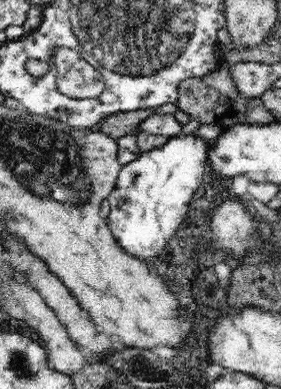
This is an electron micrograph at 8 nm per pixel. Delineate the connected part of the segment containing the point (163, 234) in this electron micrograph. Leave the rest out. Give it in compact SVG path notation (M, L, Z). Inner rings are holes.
M196 133L174 136L161 147L142 152L136 161L122 166L117 187L107 198L111 209L106 223L126 252L141 260L162 252L182 226L188 204L203 181L210 146L212 144Z

